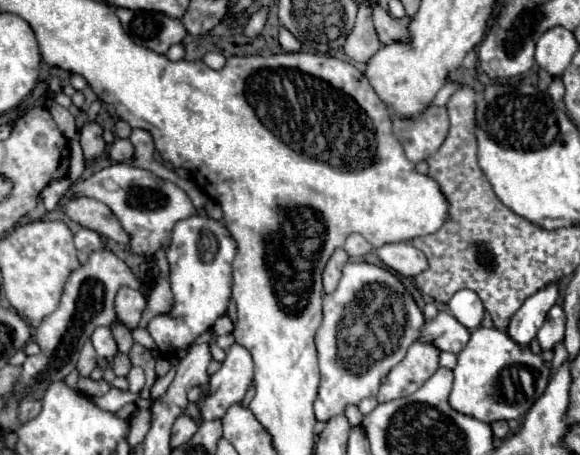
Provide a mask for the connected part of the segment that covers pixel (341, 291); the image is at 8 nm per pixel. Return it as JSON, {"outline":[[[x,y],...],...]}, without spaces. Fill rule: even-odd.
{"outline":[[[348,262],[336,292],[324,296],[324,320],[314,336],[320,366],[320,390],[314,404],[316,418],[328,422],[344,414],[344,408],[350,404],[376,398],[380,380],[402,362],[408,346],[420,338],[422,322],[426,322],[422,310],[390,270],[368,262]],[[394,336],[398,336],[398,344],[394,344]]]}

